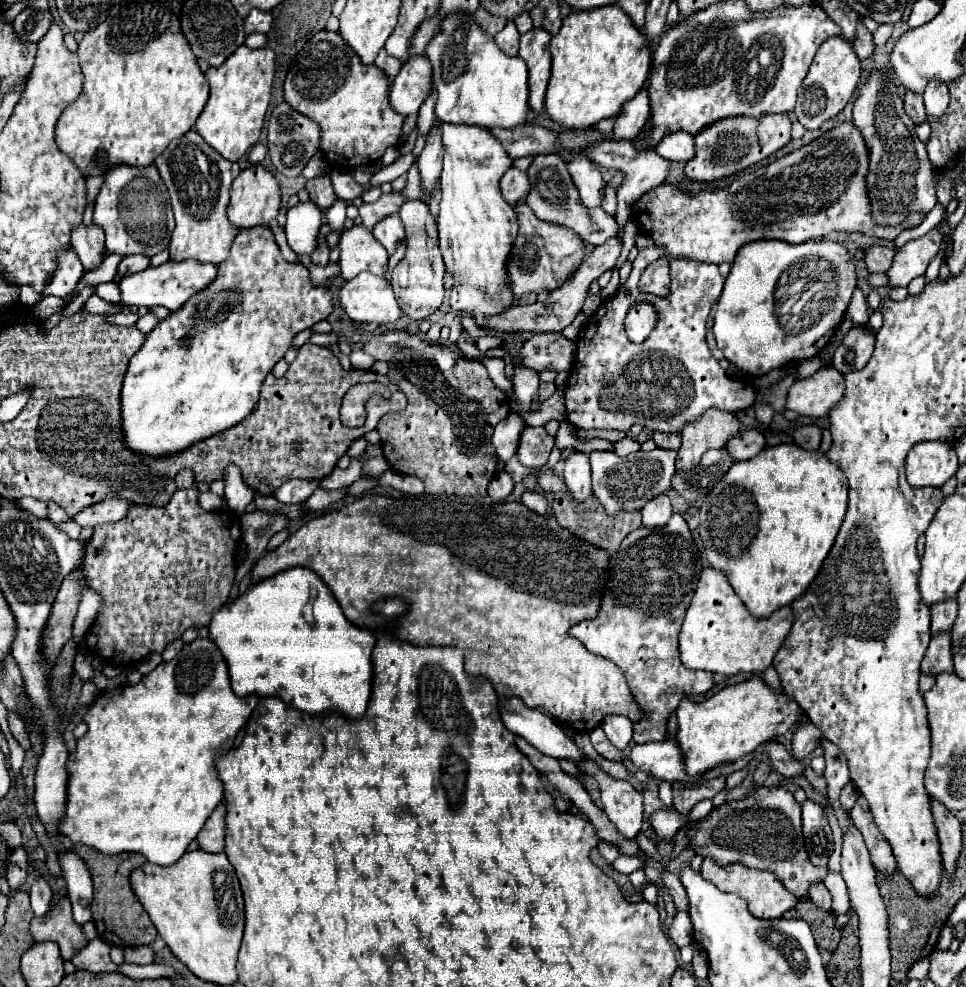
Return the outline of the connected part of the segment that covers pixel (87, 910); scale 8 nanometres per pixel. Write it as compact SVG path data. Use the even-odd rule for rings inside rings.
M61 849L59 851L59 865L63 871L63 879L67 883L67 897L73 905L73 919L75 923L83 925L91 921L91 903L93 903L93 881L85 861L75 853Z

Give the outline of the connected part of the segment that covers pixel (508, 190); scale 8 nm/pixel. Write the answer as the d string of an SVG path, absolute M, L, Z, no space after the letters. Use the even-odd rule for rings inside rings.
M511 167L503 175L503 179L499 181L499 189L501 189L503 199L509 205L515 205L517 201L521 201L527 195L527 191L529 191L529 179L527 179L527 175L523 171Z

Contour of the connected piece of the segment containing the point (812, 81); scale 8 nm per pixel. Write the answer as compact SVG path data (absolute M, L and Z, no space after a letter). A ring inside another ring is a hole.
M831 37L821 43L821 47L815 53L815 59L809 67L807 77L801 83L797 103L795 103L795 115L799 123L805 129L819 129L825 121L835 117L851 99L853 89L857 87L861 75L861 63L851 47L849 41L843 37Z

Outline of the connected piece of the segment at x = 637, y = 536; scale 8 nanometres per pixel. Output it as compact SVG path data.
M673 515L665 527L639 527L629 533L619 551L609 559L609 571L613 573L613 581L609 581L609 591L603 591L603 603L595 619L585 619L571 627L571 637L577 637L587 651L601 655L613 661L625 675L627 685L635 703L639 705L643 717L633 723L633 741L665 741L667 739L667 721L671 713L677 709L683 695L703 695L713 687L713 673L709 671L693 671L687 669L679 659L677 635L687 611L687 605L693 597L699 573L701 573L699 551L691 537L691 531L681 515Z

